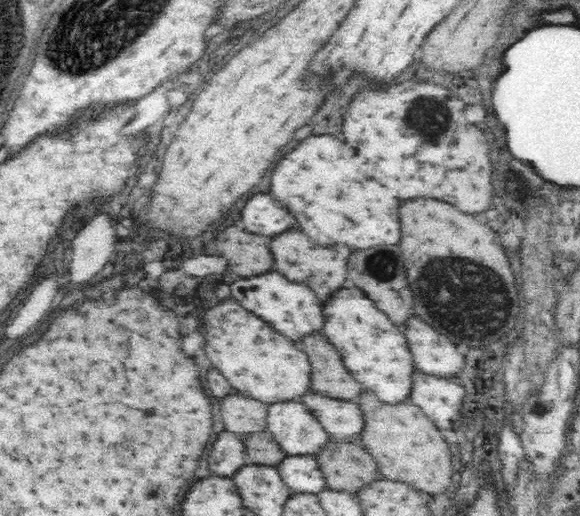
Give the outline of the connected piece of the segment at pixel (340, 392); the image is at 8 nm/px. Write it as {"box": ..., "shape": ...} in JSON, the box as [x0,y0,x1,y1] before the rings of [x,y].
{"box":[300,332,362,400],"shape":[[[316,332],[312,340],[304,338],[300,342],[300,348],[308,352],[308,358],[312,362],[312,388],[330,398],[352,400],[360,396],[362,386],[352,378],[352,374],[344,366],[340,352],[330,342],[326,342],[324,338],[320,340],[318,336],[320,332]]]}

